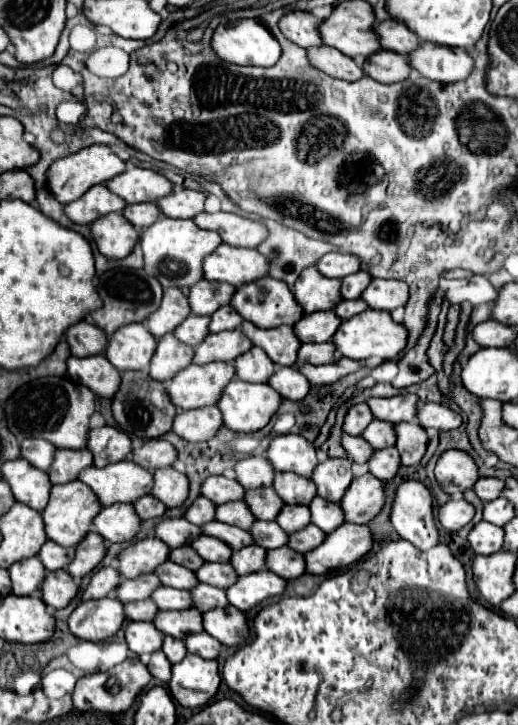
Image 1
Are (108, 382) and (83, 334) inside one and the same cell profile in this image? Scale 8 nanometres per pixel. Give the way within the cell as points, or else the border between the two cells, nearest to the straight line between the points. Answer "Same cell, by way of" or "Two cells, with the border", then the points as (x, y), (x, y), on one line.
Two cells, with the border (71, 356), (82, 358), (89, 357), (90, 355), (97, 355), (98, 353), (103, 353)

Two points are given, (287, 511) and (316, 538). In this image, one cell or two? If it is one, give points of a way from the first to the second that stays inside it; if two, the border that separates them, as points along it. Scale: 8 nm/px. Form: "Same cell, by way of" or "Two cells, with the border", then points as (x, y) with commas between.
Two cells, with the border (287, 534), (293, 533), (294, 531), (298, 531), (298, 529), (302, 529), (302, 527), (309, 525), (311, 522)

